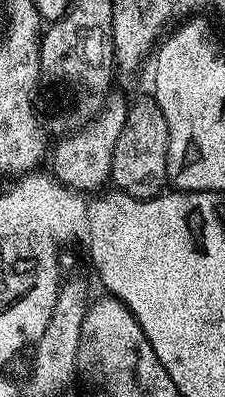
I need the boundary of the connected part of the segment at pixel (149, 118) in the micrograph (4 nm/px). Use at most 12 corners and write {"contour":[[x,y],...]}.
{"contour":[[156,98],[128,103],[111,182],[133,198],[166,185],[169,129]]}

